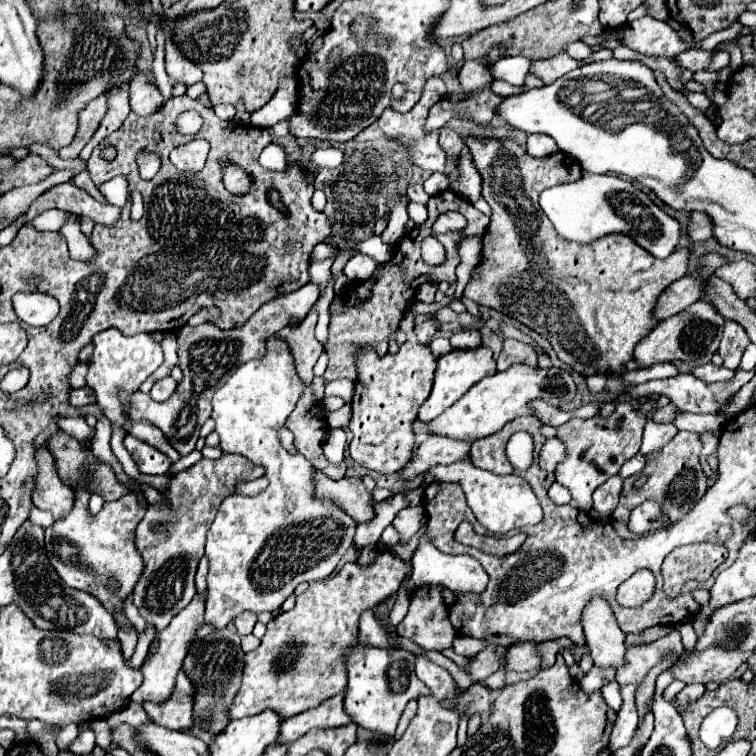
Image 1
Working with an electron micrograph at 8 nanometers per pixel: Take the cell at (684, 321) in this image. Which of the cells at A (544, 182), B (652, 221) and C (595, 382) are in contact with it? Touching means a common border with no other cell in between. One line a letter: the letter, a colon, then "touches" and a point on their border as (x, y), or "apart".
A: touches (642, 338)
B: apart
C: apart

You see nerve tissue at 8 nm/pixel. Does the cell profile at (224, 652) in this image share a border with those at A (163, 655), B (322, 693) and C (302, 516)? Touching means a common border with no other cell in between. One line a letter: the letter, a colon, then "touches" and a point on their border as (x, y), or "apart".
A: touches (186, 653)
B: touches (238, 688)
C: touches (226, 625)

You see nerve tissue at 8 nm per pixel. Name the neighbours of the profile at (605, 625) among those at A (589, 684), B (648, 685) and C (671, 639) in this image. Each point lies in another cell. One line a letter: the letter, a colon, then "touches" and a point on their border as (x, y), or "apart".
A: touches (604, 669)
B: apart
C: touches (624, 660)

